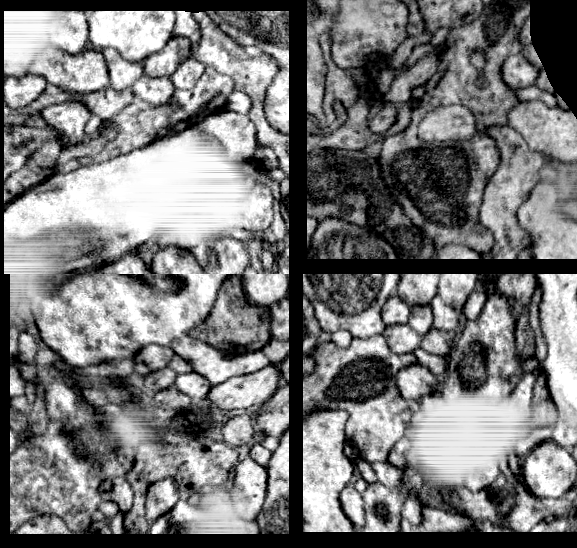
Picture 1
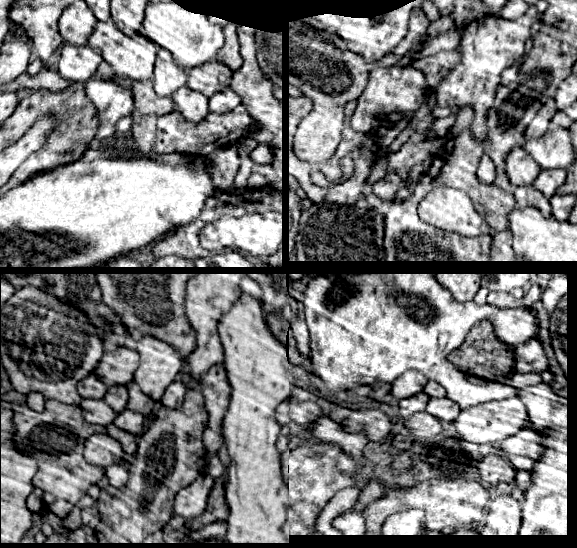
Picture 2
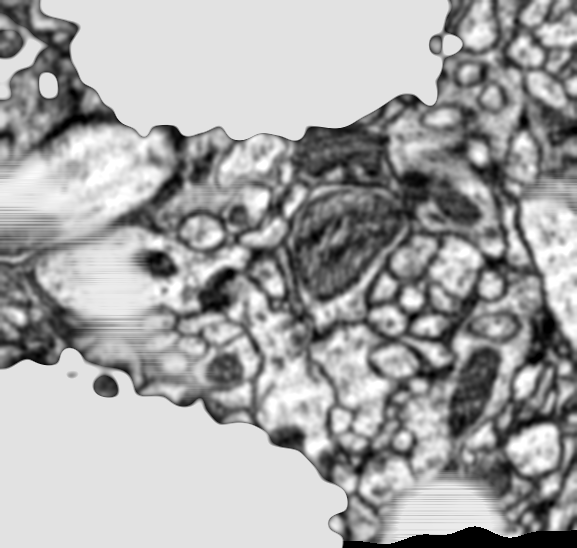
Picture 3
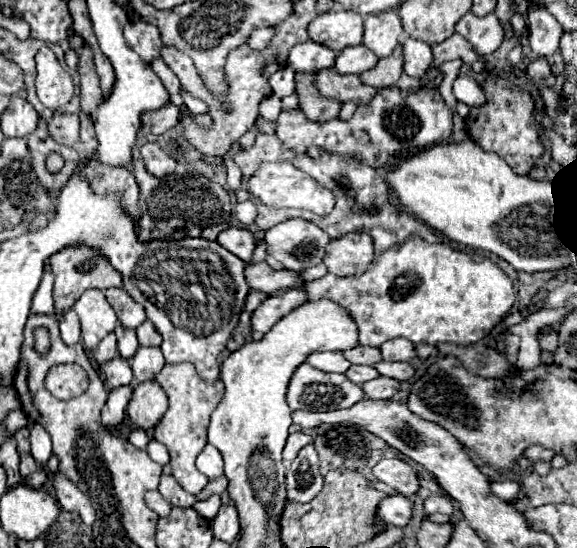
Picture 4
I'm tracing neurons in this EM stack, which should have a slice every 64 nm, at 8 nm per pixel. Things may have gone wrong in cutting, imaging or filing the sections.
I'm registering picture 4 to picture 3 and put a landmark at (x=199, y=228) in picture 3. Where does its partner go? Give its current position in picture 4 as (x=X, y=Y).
(x=357, y=249)

